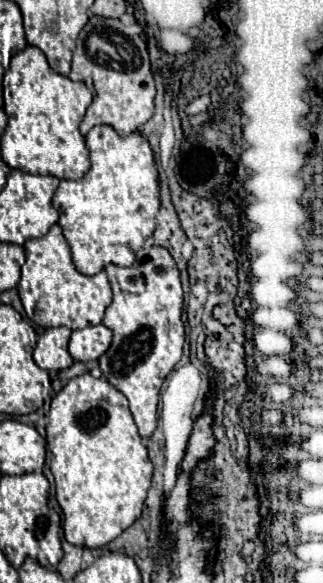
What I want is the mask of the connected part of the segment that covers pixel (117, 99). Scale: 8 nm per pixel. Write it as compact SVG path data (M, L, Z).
M136 30L128 32L128 44L122 44L122 56L118 52L112 56L104 52L90 52L86 48L84 36L80 36L74 50L72 72L68 78L84 82L88 90L94 94L94 102L88 106L86 116L80 124L82 136L86 136L90 128L102 126L102 124L112 126L120 136L128 136L140 130L154 114L156 90L154 90L154 78L150 72L147 42L144 42L144 38Z

